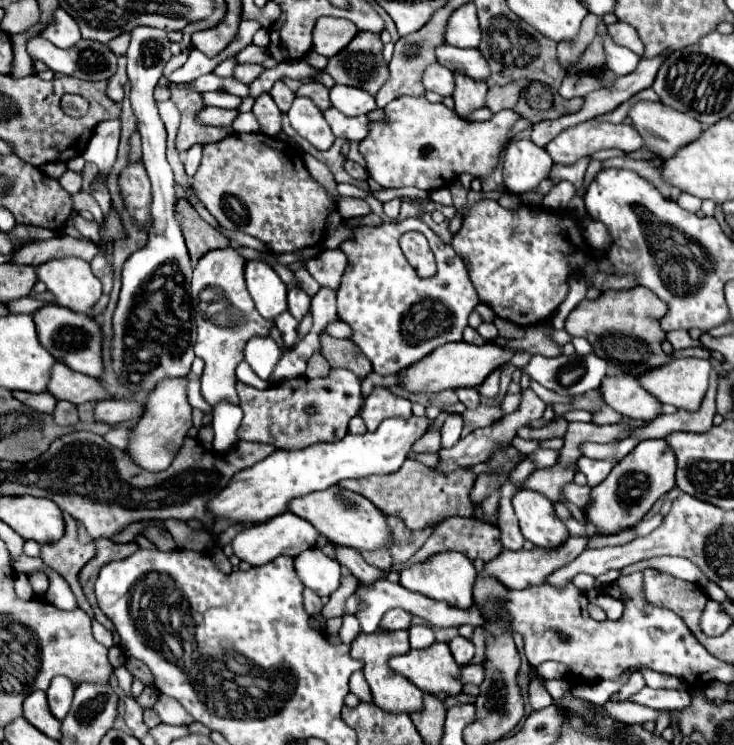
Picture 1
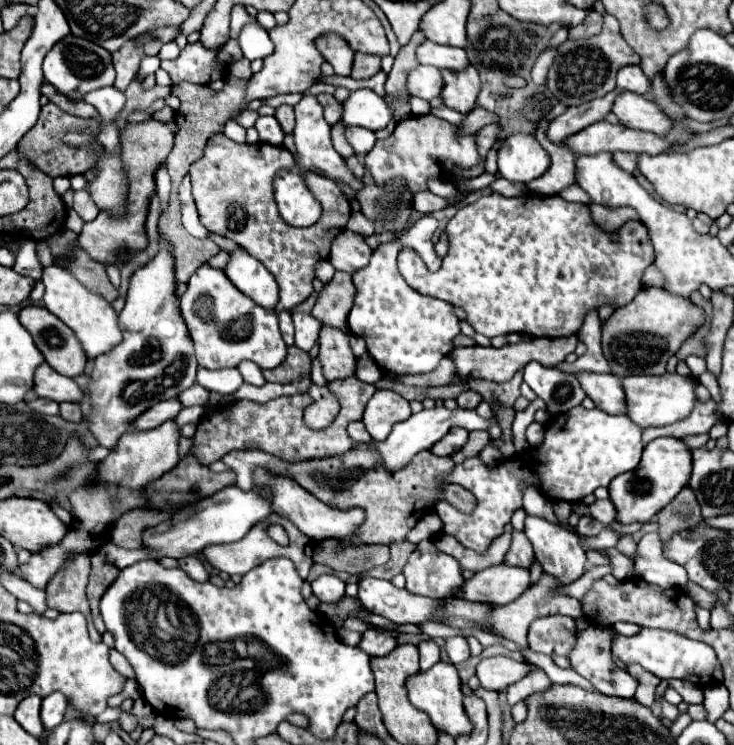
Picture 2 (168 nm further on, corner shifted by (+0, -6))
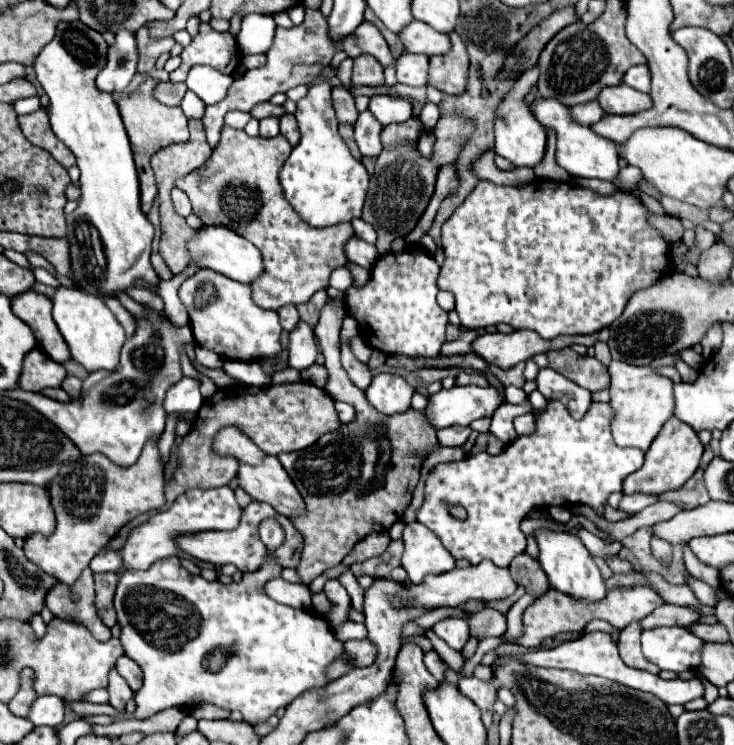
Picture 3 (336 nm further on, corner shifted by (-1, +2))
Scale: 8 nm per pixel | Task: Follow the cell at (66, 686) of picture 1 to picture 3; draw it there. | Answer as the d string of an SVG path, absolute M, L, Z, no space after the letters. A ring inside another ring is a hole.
M44 695L38 697L32 705L30 717L34 725L48 725L48 727L58 727L64 719L64 701L56 695Z

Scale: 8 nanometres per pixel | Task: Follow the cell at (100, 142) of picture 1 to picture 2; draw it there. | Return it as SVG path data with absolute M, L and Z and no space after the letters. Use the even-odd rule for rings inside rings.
M101 87L101 89L87 93L85 101L91 103L101 113L105 127L107 127L115 121L115 117L119 117L119 113L125 105L125 95L115 87Z

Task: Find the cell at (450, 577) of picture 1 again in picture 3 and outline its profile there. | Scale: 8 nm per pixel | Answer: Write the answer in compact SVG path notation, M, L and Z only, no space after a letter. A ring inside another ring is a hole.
M406 523L402 539L406 545L402 567L412 583L422 583L426 575L440 575L454 569L452 553L422 523Z

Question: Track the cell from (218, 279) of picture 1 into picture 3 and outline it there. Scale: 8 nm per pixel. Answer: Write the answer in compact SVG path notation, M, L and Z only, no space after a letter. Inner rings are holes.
M200 269L180 285L178 297L188 309L190 327L200 347L218 353L222 359L240 361L258 361L264 357L280 355L282 327L278 313L258 307L252 301L252 291L248 285L236 283L216 271Z

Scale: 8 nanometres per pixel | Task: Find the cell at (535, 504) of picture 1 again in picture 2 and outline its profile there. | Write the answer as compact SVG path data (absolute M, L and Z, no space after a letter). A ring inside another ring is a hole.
M527 515L527 519L525 519L525 535L527 535L527 539L533 545L535 557L541 563L543 571L549 573L549 575L553 575L559 583L569 585L569 583L577 581L585 573L585 563L587 563L585 549L581 547L579 537L573 531L565 531L563 527L559 527L555 523L549 523L545 519Z

